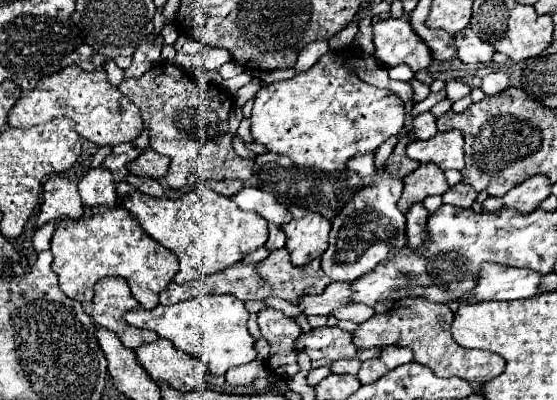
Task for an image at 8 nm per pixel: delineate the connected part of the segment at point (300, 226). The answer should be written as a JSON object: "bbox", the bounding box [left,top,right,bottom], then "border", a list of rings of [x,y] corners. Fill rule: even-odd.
{"bbox":[283,211,331,265],"border":[[[307,211],[303,217],[299,217],[299,219],[293,219],[291,223],[287,223],[285,227],[283,227],[283,231],[285,231],[285,235],[287,235],[287,251],[291,253],[291,263],[293,265],[305,265],[305,263],[311,263],[313,259],[317,259],[317,257],[321,257],[323,253],[325,253],[325,249],[327,249],[327,239],[329,239],[329,231],[331,231],[331,223],[325,219],[325,217],[321,217],[319,213],[311,213],[311,211]]]}

